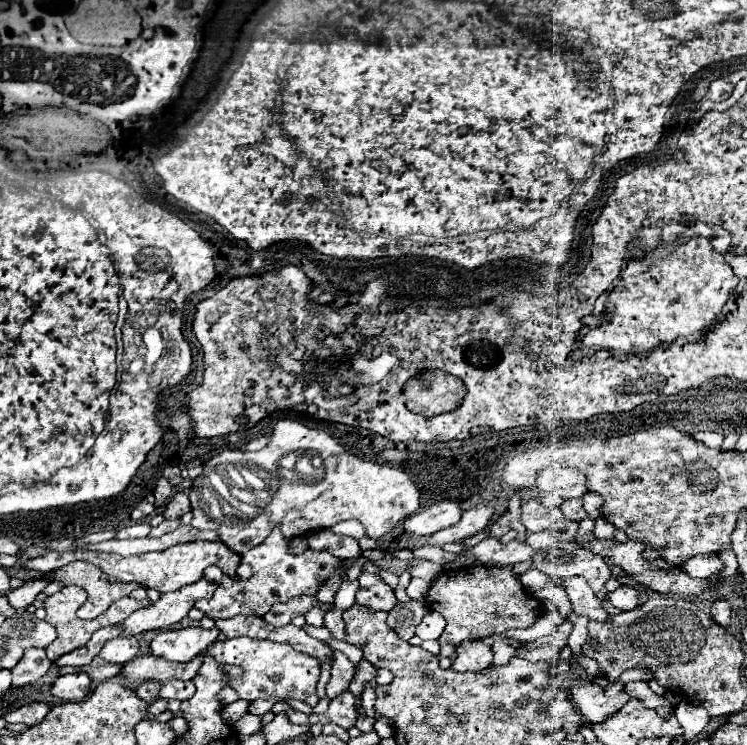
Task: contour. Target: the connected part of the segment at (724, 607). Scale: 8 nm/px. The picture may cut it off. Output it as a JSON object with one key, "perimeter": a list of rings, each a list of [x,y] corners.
{"perimeter":[[[717,600],[717,602],[713,602],[713,606],[711,606],[711,616],[713,616],[713,620],[715,620],[719,626],[727,628],[727,626],[729,626],[729,616],[731,616],[731,606],[729,606],[729,602],[727,602],[727,600]]]}

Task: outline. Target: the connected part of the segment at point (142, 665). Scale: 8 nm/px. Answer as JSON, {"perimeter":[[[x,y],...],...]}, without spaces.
{"perimeter":[[[145,654],[145,656],[137,656],[131,662],[121,666],[121,676],[127,678],[127,682],[131,684],[141,684],[147,680],[155,680],[159,684],[165,684],[169,680],[193,680],[193,676],[197,674],[197,670],[201,668],[201,658],[193,658],[191,662],[185,664],[177,664],[177,662],[169,662],[165,658],[157,658],[153,654]]]}

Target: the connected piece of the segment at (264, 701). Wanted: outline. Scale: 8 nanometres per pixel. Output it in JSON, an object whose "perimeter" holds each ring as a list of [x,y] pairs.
{"perimeter":[[[261,698],[261,700],[255,700],[249,704],[249,714],[255,714],[255,716],[263,716],[267,712],[271,712],[271,706],[275,704],[277,700],[275,698]]]}

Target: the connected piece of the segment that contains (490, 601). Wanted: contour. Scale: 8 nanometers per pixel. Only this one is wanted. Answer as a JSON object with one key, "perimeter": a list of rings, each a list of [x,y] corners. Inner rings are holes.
{"perimeter":[[[469,566],[463,570],[443,572],[433,580],[427,594],[427,604],[431,610],[439,612],[447,620],[439,642],[447,642],[451,646],[467,640],[503,634],[515,628],[529,628],[541,614],[541,604],[523,588],[519,574],[513,572],[513,566]]]}

